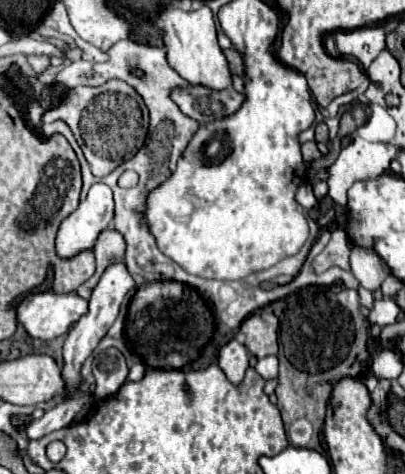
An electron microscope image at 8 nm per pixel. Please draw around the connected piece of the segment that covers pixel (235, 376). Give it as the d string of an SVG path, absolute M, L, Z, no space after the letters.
M240 339L228 341L218 349L218 365L232 385L240 385L248 369L248 351Z

